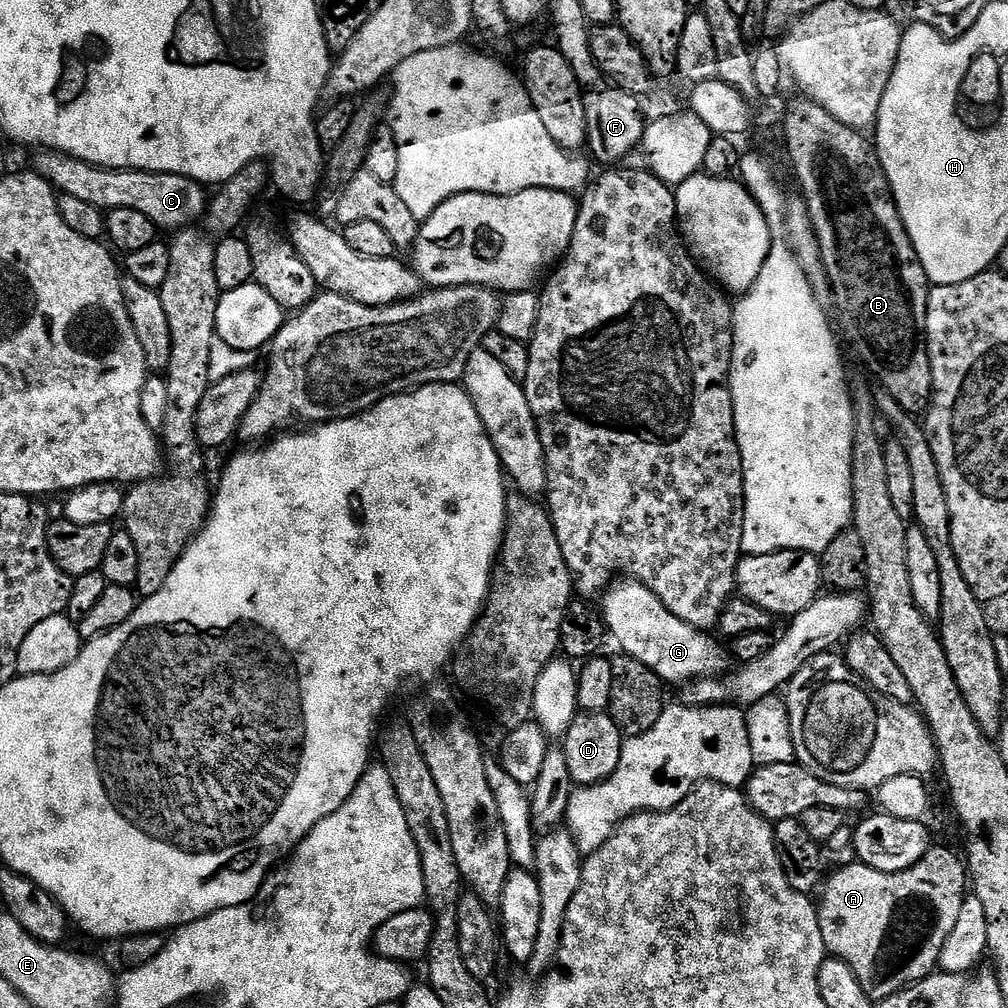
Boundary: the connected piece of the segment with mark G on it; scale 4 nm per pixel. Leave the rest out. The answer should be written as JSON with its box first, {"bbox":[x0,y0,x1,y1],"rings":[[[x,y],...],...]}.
{"bbox":[602,579,729,682],"rings":[[[625,579],[625,584],[613,583],[603,593],[602,615],[611,639],[621,644],[627,655],[642,662],[665,682],[687,682],[697,678],[716,678],[725,671],[729,653],[707,631],[682,622],[644,584]]]}

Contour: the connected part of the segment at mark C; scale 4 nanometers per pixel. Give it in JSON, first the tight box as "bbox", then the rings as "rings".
{"bbox":[35,150,205,230],"rings":[[[44,150],[39,154],[41,156],[36,160],[35,171],[43,176],[57,193],[82,198],[82,202],[90,202],[90,206],[95,208],[139,210],[141,214],[146,214],[146,218],[154,221],[160,230],[186,228],[195,225],[205,215],[205,185],[191,180],[188,176],[169,172],[133,172],[130,168],[97,168],[95,164],[87,164],[85,160],[55,150]]]}

